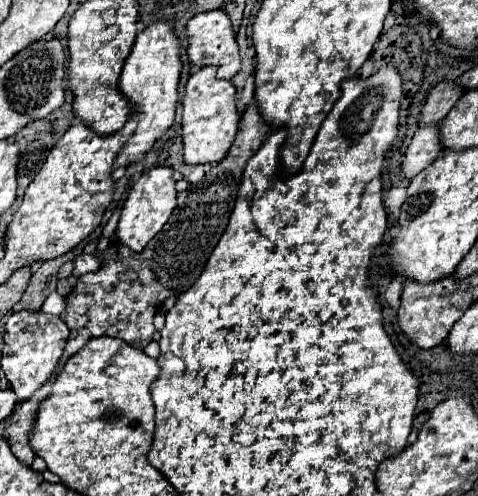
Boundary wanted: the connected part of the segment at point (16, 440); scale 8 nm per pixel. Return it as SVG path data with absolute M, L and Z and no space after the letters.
M49 381L45 387L41 387L37 393L33 393L29 399L21 401L17 405L17 409L11 415L11 421L3 433L3 437L7 437L11 441L11 449L15 453L15 457L23 463L23 465L31 465L33 463L33 449L29 445L29 435L33 433L35 427L35 415L39 411L39 405L45 401L45 397L51 393L53 389L53 381Z

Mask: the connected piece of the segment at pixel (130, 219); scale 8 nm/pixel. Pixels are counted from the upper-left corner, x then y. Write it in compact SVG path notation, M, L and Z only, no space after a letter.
M169 165L151 167L133 185L133 189L123 205L121 219L117 225L119 241L133 251L141 251L155 237L155 233L161 231L161 227L167 223L175 205L177 205L177 189L175 189L175 179L173 179L173 167L169 167Z

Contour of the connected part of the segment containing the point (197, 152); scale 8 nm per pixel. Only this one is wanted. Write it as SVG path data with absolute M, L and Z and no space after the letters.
M213 65L201 67L195 71L185 87L183 95L183 157L189 165L201 165L201 163L219 163L239 129L239 113L237 113L237 91L231 81L217 79L217 71Z

